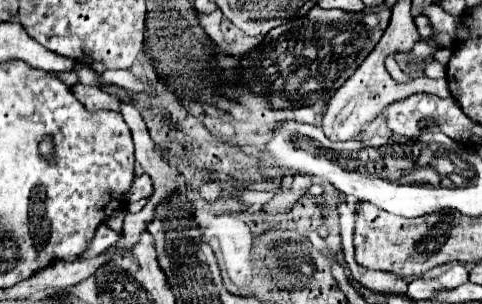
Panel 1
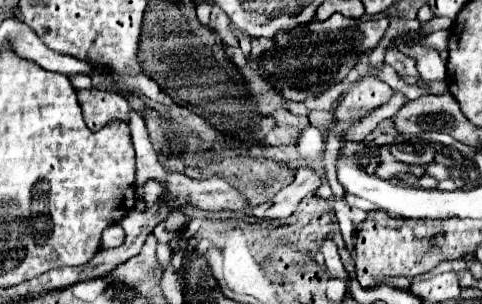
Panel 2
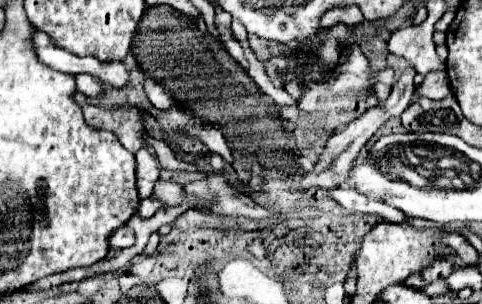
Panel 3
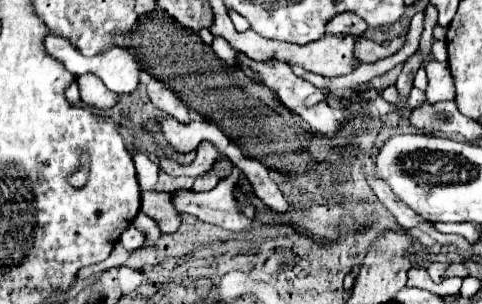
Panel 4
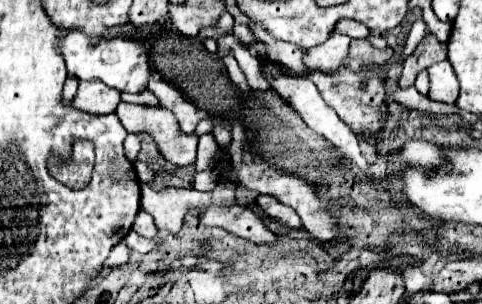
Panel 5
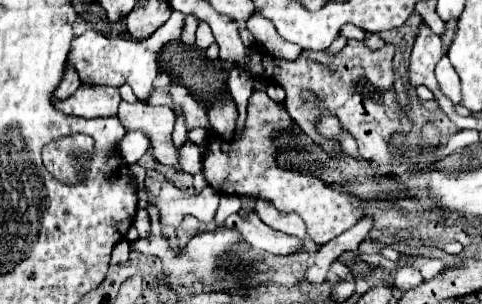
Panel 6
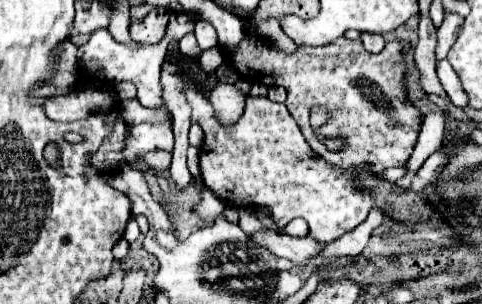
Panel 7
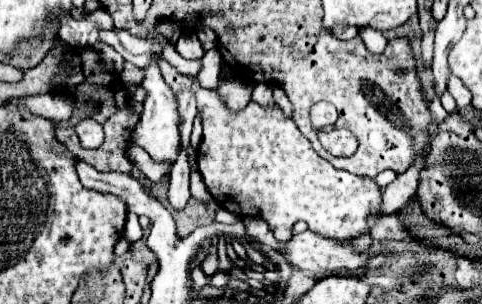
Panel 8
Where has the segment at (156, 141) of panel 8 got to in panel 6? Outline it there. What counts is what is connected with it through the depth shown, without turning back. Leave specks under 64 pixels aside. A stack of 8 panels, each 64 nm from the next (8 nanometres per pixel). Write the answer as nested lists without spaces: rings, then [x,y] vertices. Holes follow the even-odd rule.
[[[172,12],[168,22],[152,38],[142,40],[142,42],[134,42],[134,40],[126,40],[126,38],[110,38],[98,30],[88,30],[86,34],[72,40],[72,50],[68,54],[68,60],[80,74],[82,82],[104,84],[104,86],[114,86],[114,88],[118,88],[122,84],[130,84],[136,98],[146,102],[154,90],[152,82],[160,72],[158,54],[164,44],[168,44],[170,40],[178,40],[182,36],[184,18],[186,16],[182,12]],[[130,132],[128,138],[122,138],[118,144],[118,152],[126,164],[136,164],[144,152],[150,148],[150,136],[144,132]]]

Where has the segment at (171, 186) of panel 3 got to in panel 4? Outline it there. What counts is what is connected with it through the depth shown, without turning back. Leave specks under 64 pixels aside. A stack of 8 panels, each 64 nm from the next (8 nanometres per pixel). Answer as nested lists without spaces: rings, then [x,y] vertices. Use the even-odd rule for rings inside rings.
[[[234,166],[232,174],[222,178],[218,186],[206,194],[196,194],[196,192],[178,192],[174,196],[174,204],[178,212],[182,214],[192,214],[200,218],[202,222],[216,224],[224,230],[232,232],[252,232],[254,230],[254,220],[246,218],[240,212],[240,206],[234,196],[234,186],[238,184],[240,168]]]

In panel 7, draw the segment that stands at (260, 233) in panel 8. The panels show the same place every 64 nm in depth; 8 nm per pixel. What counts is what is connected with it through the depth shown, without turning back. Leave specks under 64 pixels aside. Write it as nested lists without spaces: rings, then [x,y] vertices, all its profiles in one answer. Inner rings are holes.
[[[240,208],[240,228],[246,232],[246,234],[254,234],[258,230],[266,230],[266,226],[258,220],[256,212],[252,208]]]

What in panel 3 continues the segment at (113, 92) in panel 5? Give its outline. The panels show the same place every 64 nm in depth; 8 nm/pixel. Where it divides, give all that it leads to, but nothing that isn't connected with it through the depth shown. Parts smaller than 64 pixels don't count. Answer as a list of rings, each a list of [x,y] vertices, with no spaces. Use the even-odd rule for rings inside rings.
[[[80,74],[78,76],[78,90],[84,94],[84,92],[104,92],[104,84],[100,84],[94,76],[90,74]]]

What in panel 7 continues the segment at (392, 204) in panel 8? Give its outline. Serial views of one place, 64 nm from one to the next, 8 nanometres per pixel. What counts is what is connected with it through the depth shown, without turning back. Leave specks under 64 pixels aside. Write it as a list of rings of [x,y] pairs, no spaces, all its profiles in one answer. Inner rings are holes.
[[[438,108],[430,110],[424,118],[424,124],[422,124],[422,130],[420,130],[420,138],[418,138],[418,144],[406,164],[406,176],[396,182],[396,188],[398,192],[404,192],[404,190],[410,190],[412,186],[412,178],[416,176],[416,172],[422,168],[422,164],[426,162],[426,158],[436,152],[440,146],[442,146],[442,134],[444,134],[444,126],[446,126],[446,114]]]

